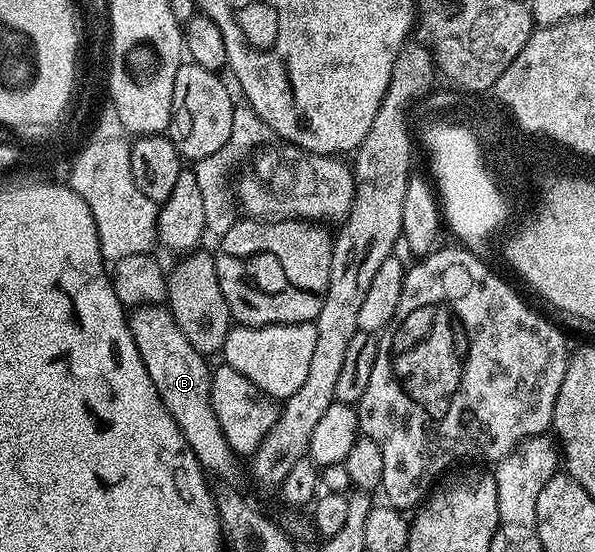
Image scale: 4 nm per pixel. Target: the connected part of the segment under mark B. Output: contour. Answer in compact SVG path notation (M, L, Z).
M161 304L137 306L129 316L131 335L135 347L142 357L146 371L158 391L167 412L174 417L175 424L182 430L187 444L194 450L200 466L213 476L228 475L235 471L238 462L235 452L229 447L222 427L214 414L212 405L212 369L207 358L186 340L177 322L167 308Z

